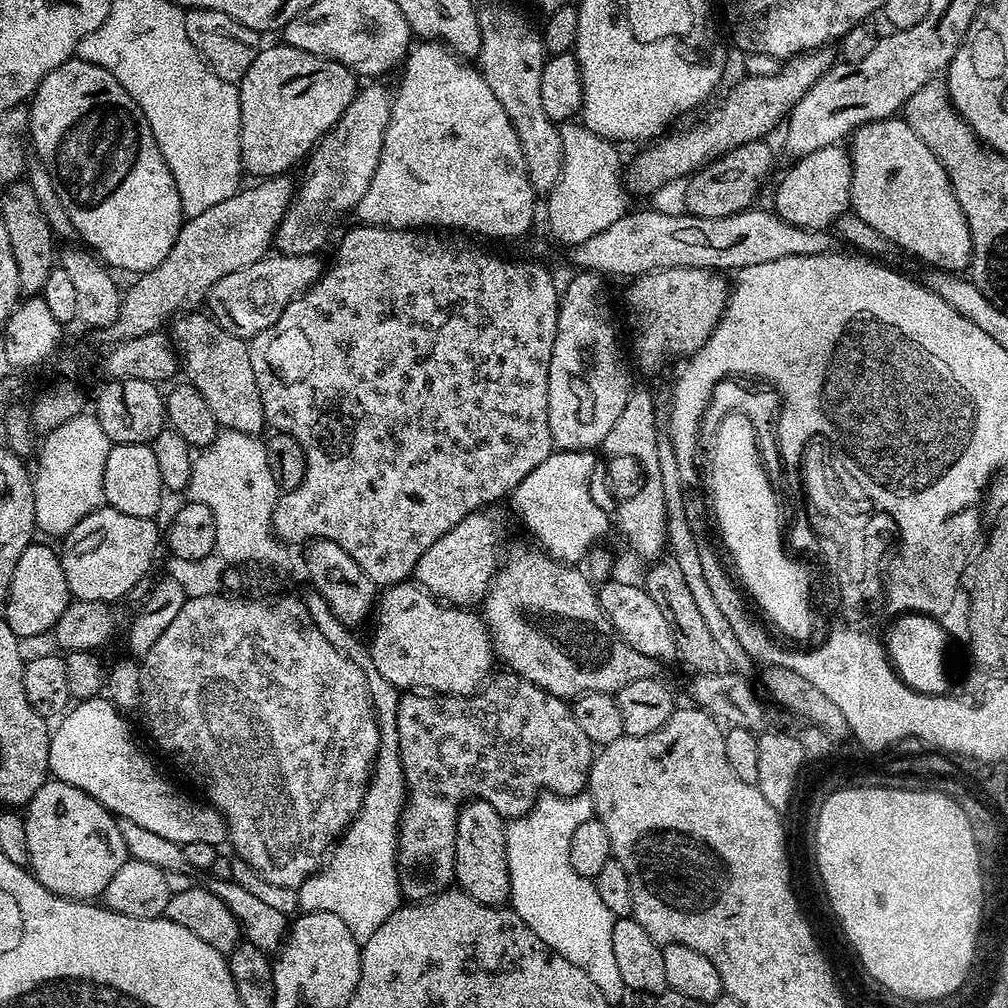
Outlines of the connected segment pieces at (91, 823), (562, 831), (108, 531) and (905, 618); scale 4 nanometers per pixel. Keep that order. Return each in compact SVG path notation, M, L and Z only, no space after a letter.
M48 779L42 790L38 790L38 794L34 794L34 798L26 806L23 817L28 847L27 867L38 883L46 886L46 890L50 890L55 896L66 896L69 900L81 902L103 897L106 886L110 886L110 878L114 878L125 860L129 859L128 844L120 833L121 825L117 817L103 808L90 794L61 780Z
M541 795L527 816L513 819L508 830L508 869L512 895L512 911L566 962L574 962L602 990L609 1005L623 1001L626 991L622 973L614 958L613 915L598 898L595 883L587 876L579 876L570 866L570 838L582 822L593 819L592 797Z
M107 506L86 514L63 537L64 549L58 552L69 593L77 600L123 601L127 591L148 576L156 547L161 547L162 532L156 529L156 523L155 519L134 518Z
M906 612L899 615L889 634L886 649L894 670L905 685L928 696L945 695L952 684L948 672L948 640L950 634L943 623L927 613Z

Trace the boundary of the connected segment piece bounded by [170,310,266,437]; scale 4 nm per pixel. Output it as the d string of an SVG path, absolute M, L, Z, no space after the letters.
M203 311L185 312L173 319L170 324L170 339L179 355L182 357L182 372L185 372L187 383L202 394L206 406L210 406L210 414L214 414L217 425L221 429L233 428L236 432L259 437L260 431L266 428L262 398L258 394L258 382L254 382L254 366L250 366L250 350L248 341L239 340L226 330L216 325Z

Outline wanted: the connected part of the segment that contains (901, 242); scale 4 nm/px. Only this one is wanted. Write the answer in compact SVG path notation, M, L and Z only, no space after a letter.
M903 118L863 124L851 137L850 155L851 211L896 244L901 253L909 252L930 264L926 266L960 274L971 265L970 226L962 206L958 206L948 172Z

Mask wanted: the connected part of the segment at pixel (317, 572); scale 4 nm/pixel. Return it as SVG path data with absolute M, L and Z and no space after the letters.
M314 540L307 545L308 553L304 556L304 568L308 571L308 580L312 583L311 591L325 599L326 606L338 622L348 628L355 629L364 619L371 617L374 605L378 600L378 585L338 546L338 542L329 540Z

